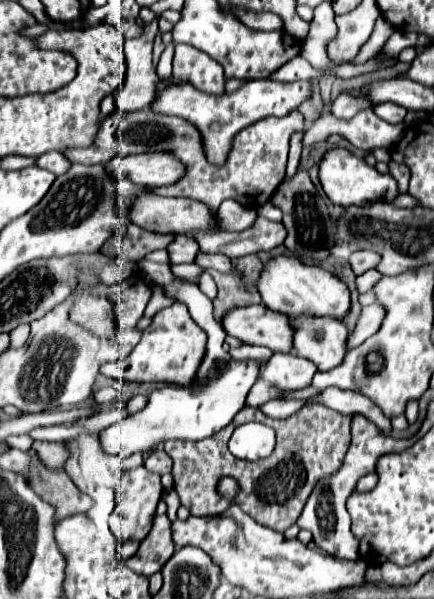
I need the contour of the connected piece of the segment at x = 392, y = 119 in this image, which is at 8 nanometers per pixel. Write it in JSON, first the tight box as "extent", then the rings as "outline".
{"extent":[374,102,406,124],"outline":[[[384,102],[384,104],[378,104],[376,108],[374,108],[374,112],[382,118],[382,120],[386,120],[386,122],[390,122],[390,124],[400,124],[400,122],[404,122],[404,116],[406,116],[406,108],[404,106],[398,106],[398,104],[394,104],[394,102]]]}

